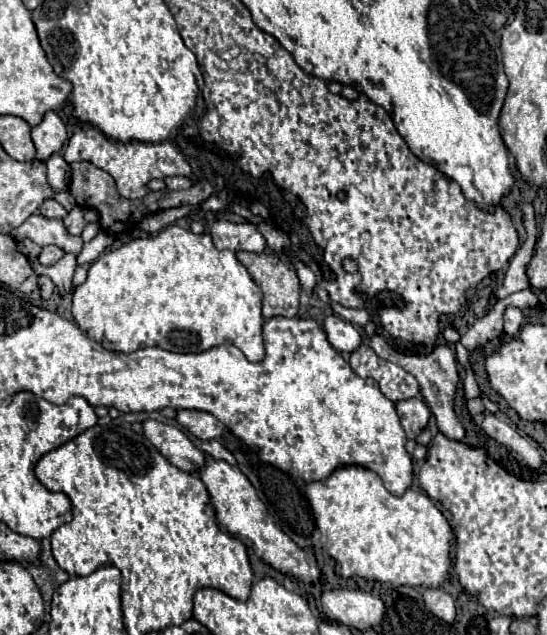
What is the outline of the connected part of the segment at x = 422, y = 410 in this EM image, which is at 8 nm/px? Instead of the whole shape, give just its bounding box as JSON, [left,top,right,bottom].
[397,397,431,439]

